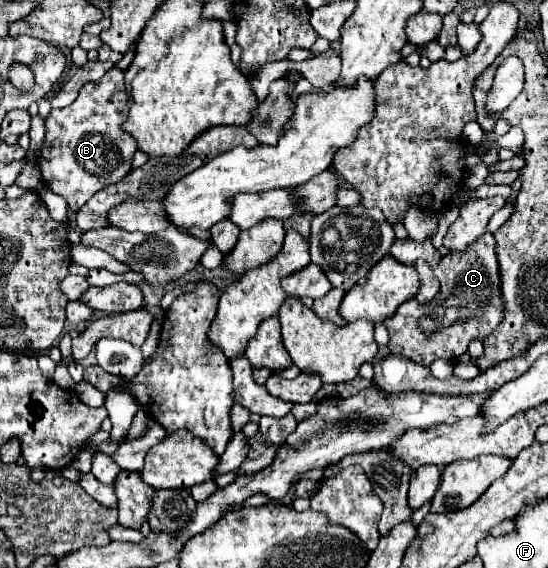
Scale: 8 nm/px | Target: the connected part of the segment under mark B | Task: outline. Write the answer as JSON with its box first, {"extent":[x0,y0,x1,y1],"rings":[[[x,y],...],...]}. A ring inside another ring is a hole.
{"extent":[38,67,136,211],"rings":[[[112,67],[100,81],[86,83],[70,107],[54,109],[50,113],[38,165],[46,187],[52,193],[62,195],[70,209],[78,211],[94,193],[128,175],[130,161],[136,153],[136,141],[122,131],[128,109],[124,71]]]}

